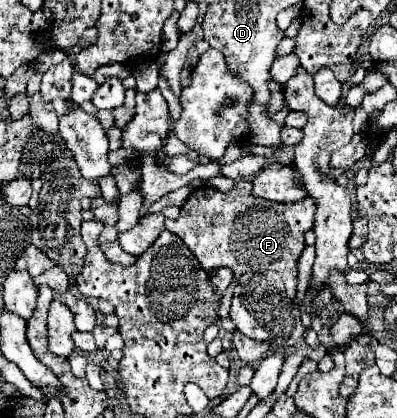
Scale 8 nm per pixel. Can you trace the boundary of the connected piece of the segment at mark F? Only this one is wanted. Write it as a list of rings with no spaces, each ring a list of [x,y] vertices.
[[[243,178],[243,180],[237,180],[233,190],[229,192],[221,192],[209,186],[193,190],[181,208],[181,216],[177,220],[165,220],[165,226],[169,232],[177,234],[185,242],[185,246],[195,254],[203,270],[227,267],[231,270],[239,270],[239,276],[243,272],[275,270],[283,276],[285,292],[293,300],[297,292],[298,281],[298,271],[295,266],[305,246],[303,234],[309,228],[313,228],[313,214],[315,214],[315,200],[311,196],[303,198],[301,202],[293,202],[293,204],[277,204],[277,202],[261,200],[251,194],[251,178]]]

